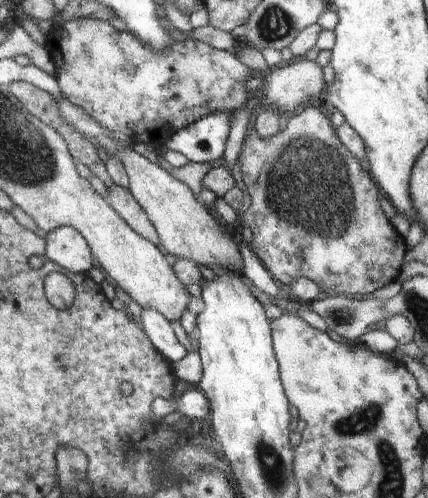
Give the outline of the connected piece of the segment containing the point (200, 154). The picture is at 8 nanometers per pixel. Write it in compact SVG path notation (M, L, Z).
M208 112L189 126L171 132L165 150L184 154L194 163L221 163L233 112Z

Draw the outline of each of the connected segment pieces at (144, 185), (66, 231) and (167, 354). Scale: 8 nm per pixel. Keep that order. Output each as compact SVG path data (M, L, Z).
M60 98L56 104L58 104L62 120L66 120L72 128L82 132L96 148L104 148L108 156L114 156L124 164L129 190L150 220L154 222L160 238L160 248L164 253L207 266L214 273L218 271L218 268L228 268L232 272L243 274L243 260L238 244L234 243L232 236L200 204L198 198L192 194L186 184L176 180L159 164L154 164L134 152L132 145L125 145L112 139L110 132L103 128L94 117L88 116L82 108L71 104L66 98Z
M65 225L48 233L47 256L63 270L87 274L92 268L92 250L78 229Z
M144 309L140 312L140 324L144 332L148 334L148 340L168 361L174 364L185 358L187 349L176 337L170 321L164 316L161 316L156 310Z

